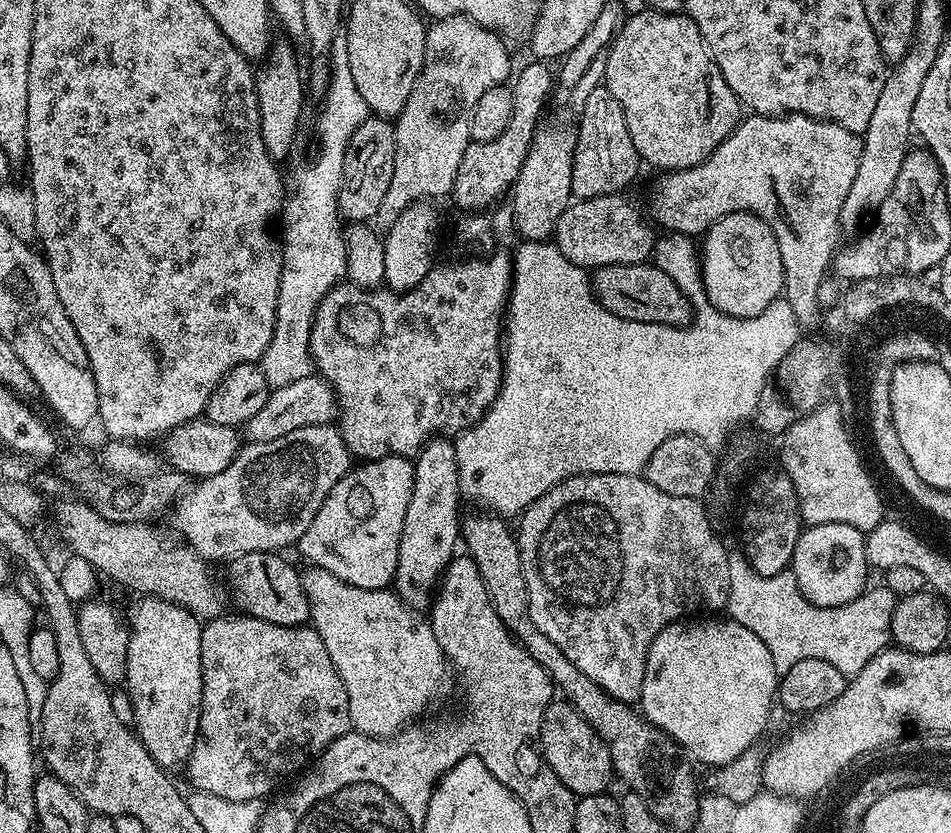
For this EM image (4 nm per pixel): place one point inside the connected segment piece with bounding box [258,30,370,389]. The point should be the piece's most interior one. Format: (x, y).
(314, 251)

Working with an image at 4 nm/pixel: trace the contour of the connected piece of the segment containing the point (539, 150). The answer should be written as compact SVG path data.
M537 127L536 137L526 154L526 162L510 189L512 216L516 219L516 228L524 240L547 241L555 233L558 218L562 218L574 200L572 167L576 153L576 132L568 128L544 127Z

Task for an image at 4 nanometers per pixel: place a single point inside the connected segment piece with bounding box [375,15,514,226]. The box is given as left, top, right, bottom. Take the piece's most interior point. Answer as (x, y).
(462, 60)

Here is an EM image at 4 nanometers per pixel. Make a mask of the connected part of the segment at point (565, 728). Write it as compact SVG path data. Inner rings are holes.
M549 704L540 727L540 752L550 770L558 774L562 786L566 786L578 798L609 791L608 783L614 780L610 750L603 738L592 729L590 722L586 722L584 715L572 704Z

